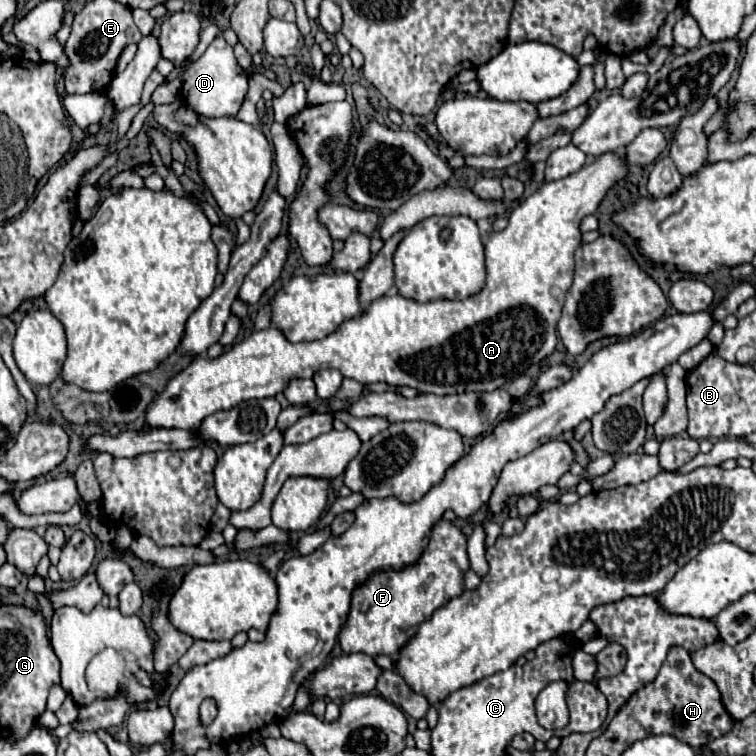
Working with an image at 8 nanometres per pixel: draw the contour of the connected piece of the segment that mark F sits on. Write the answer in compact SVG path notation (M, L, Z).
M441 518L431 528L429 544L415 564L401 570L377 570L353 590L349 614L339 632L343 652L393 656L417 632L419 624L431 616L431 612L463 594L467 570L469 558L465 534L453 522Z

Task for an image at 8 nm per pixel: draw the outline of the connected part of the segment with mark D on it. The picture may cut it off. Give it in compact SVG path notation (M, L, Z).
M217 36L203 56L193 62L181 76L183 88L181 98L187 108L191 108L197 116L207 118L221 118L221 116L235 116L235 112L243 104L243 96L247 94L247 72L237 64L233 48Z

